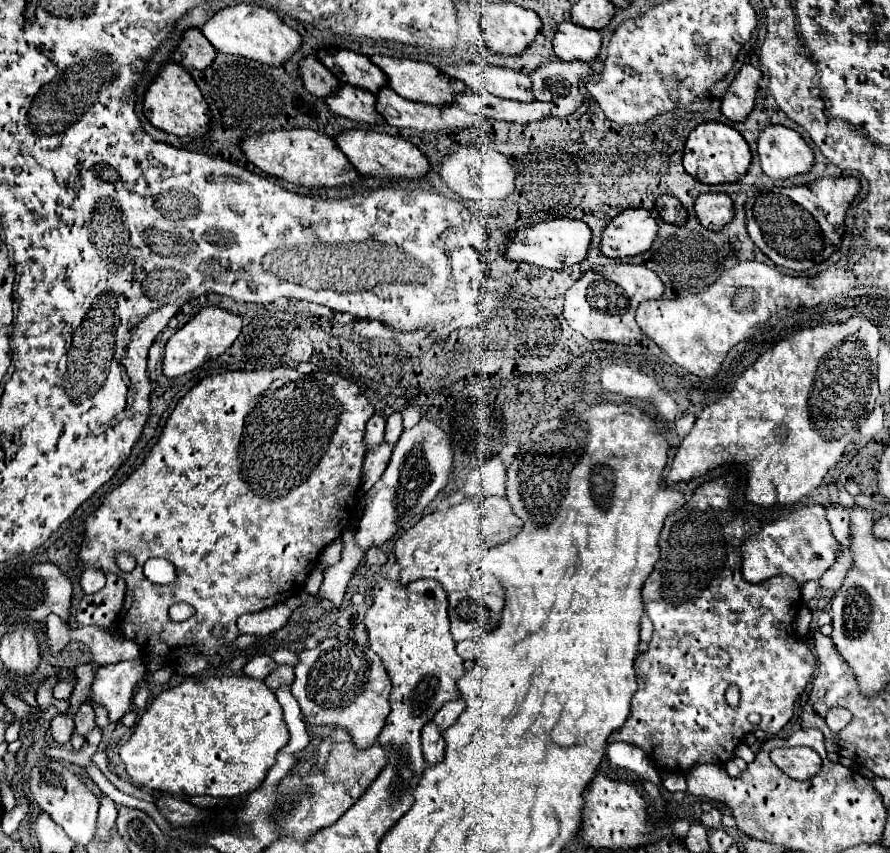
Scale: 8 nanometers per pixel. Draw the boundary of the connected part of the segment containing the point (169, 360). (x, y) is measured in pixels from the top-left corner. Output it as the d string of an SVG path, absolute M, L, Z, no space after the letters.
M203 307L191 321L187 321L165 345L165 357L163 357L163 373L167 377L179 377L183 373L189 373L203 365L207 359L217 357L229 349L229 345L239 337L241 333L241 317L221 309L221 307Z

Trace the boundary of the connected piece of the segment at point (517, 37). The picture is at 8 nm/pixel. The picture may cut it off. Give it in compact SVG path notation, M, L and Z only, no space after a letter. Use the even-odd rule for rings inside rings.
M511 1L483 3L483 11L483 37L493 53L519 55L541 29L537 13Z

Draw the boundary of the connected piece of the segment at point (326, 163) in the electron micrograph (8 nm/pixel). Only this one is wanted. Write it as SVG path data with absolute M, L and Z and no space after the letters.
M277 129L241 139L243 155L261 171L303 187L339 187L357 179L355 167L337 149L335 141L313 129Z

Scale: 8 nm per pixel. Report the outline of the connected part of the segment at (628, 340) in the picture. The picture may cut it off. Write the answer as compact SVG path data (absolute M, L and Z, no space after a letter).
M635 263L597 265L585 271L565 293L563 317L577 333L591 341L611 341L621 345L633 345L643 339L641 329L635 323L635 309L645 299L657 299L663 295L663 283L655 271Z

